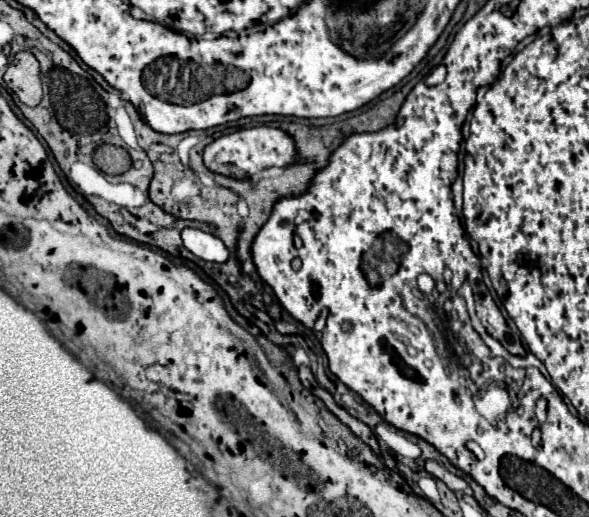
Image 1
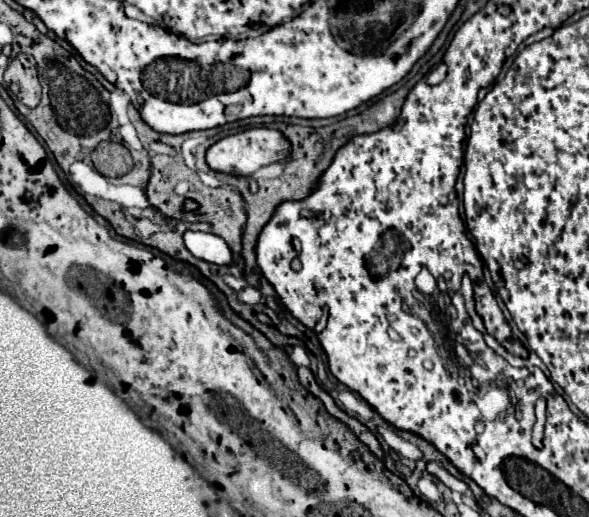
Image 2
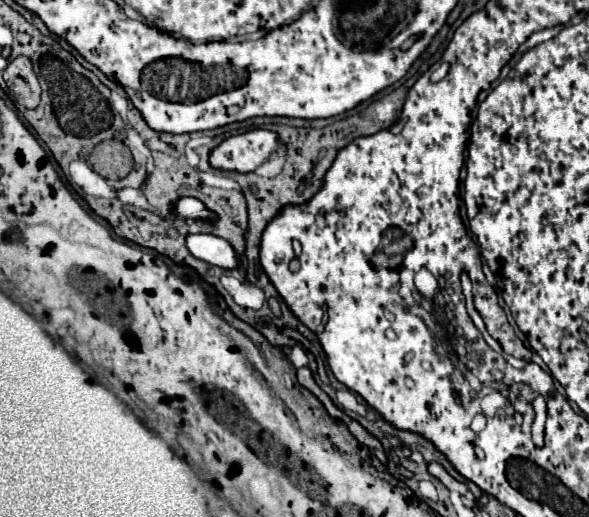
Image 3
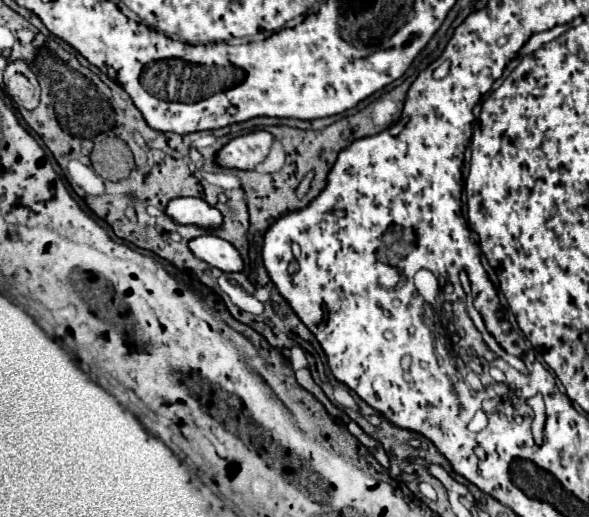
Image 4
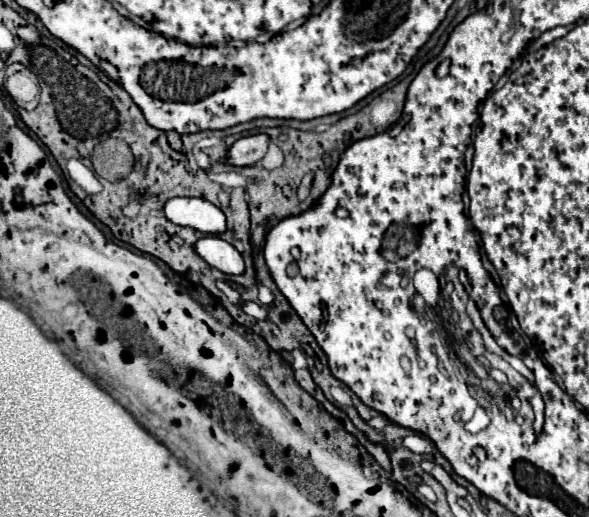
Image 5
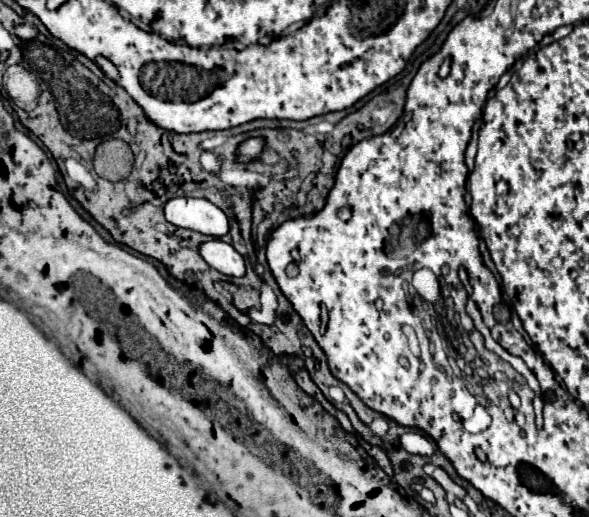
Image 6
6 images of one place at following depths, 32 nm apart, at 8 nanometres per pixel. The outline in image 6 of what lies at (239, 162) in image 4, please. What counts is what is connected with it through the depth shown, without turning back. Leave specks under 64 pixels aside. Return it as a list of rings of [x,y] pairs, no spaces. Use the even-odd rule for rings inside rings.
[[[250,138],[250,140],[246,140],[244,144],[240,144],[238,156],[240,156],[242,162],[248,162],[248,160],[260,156],[262,150],[264,150],[264,140],[262,140],[262,138]]]

